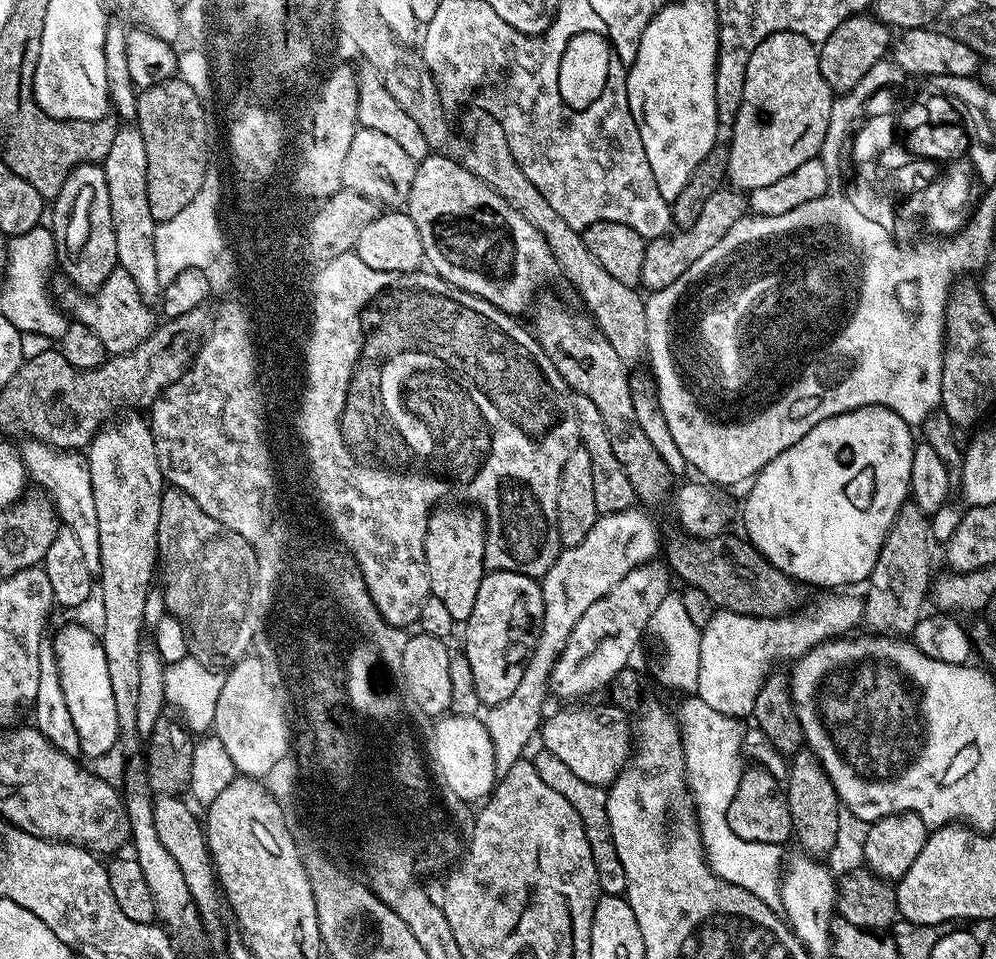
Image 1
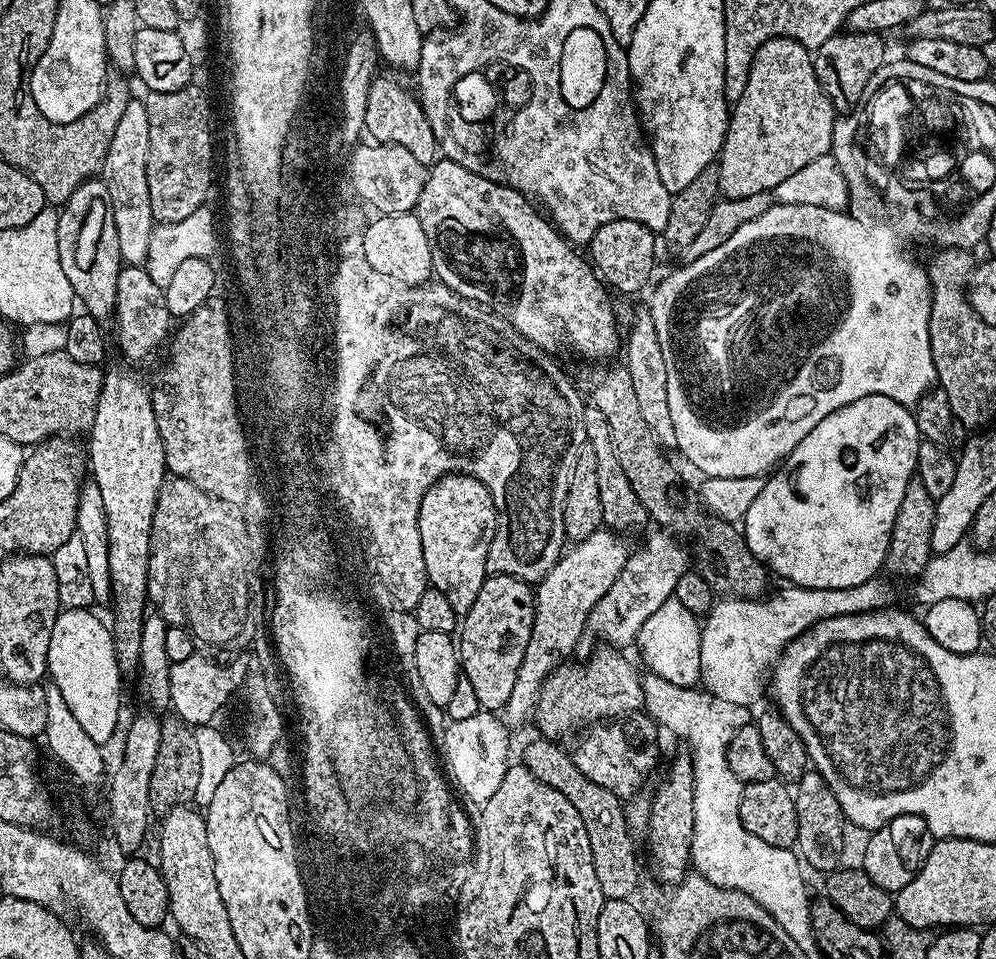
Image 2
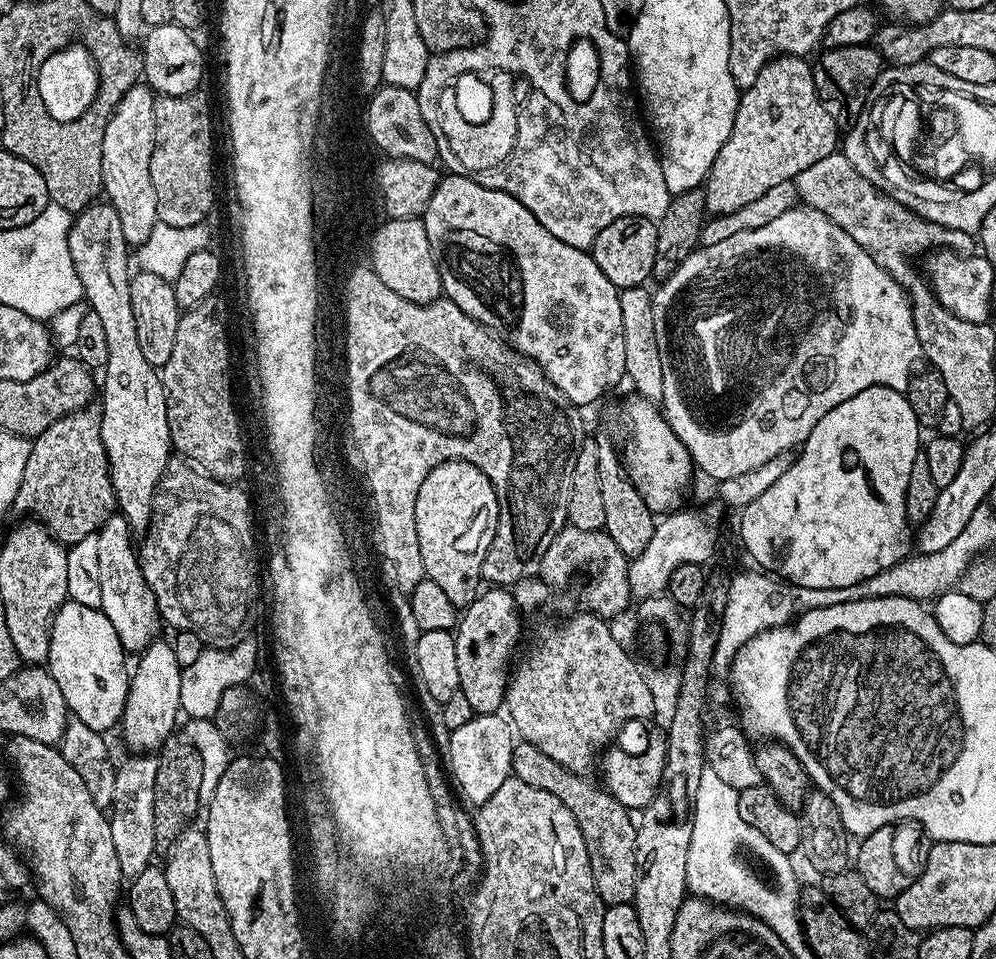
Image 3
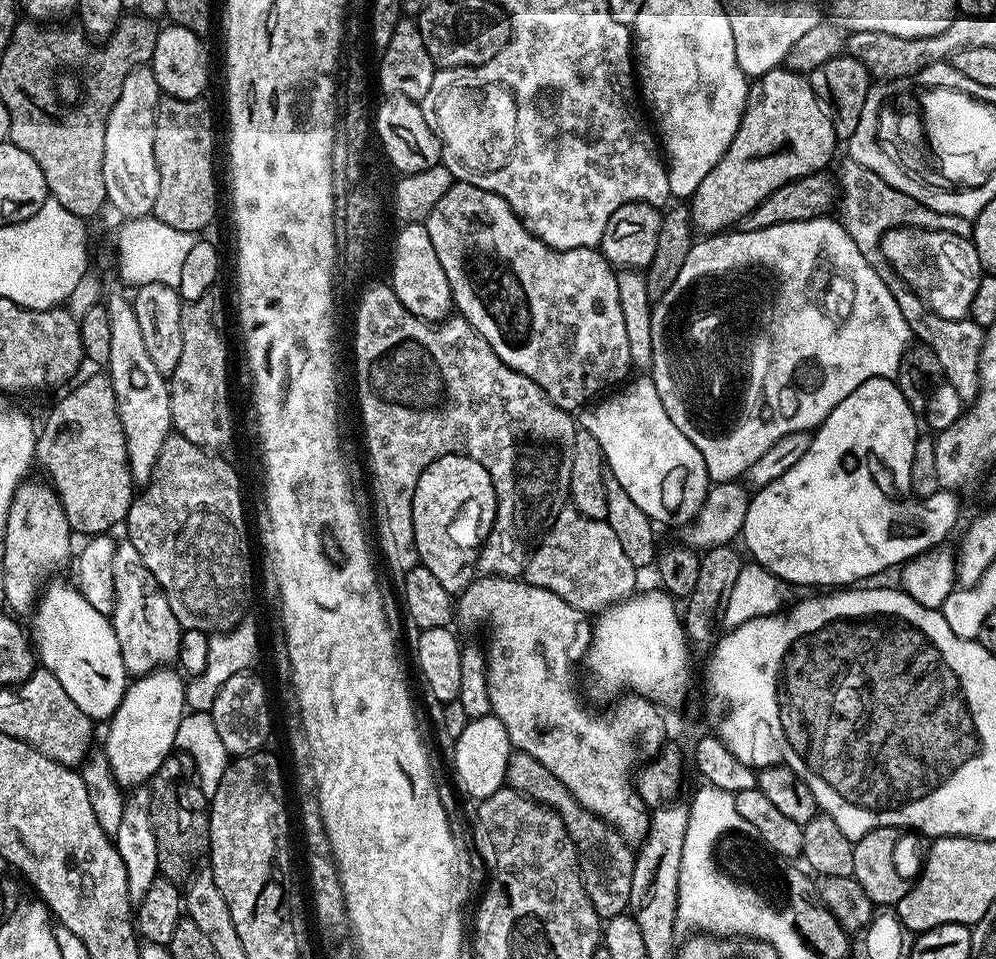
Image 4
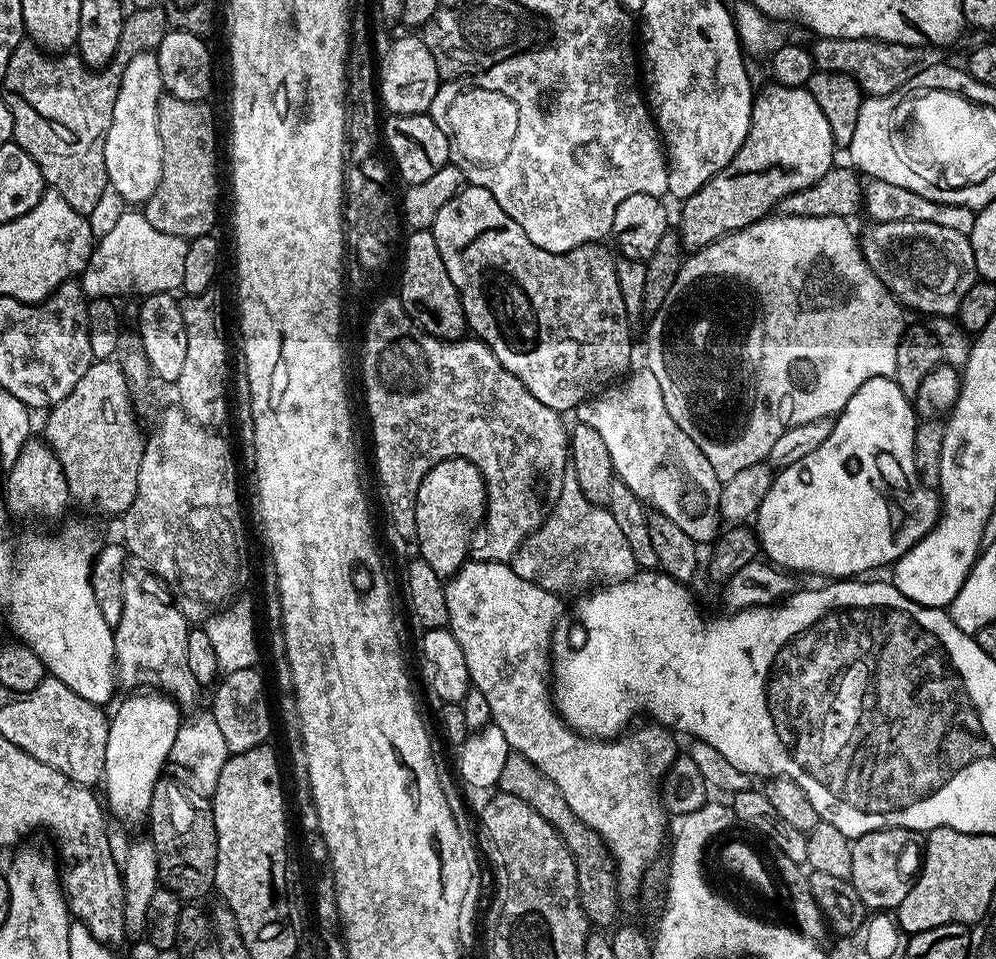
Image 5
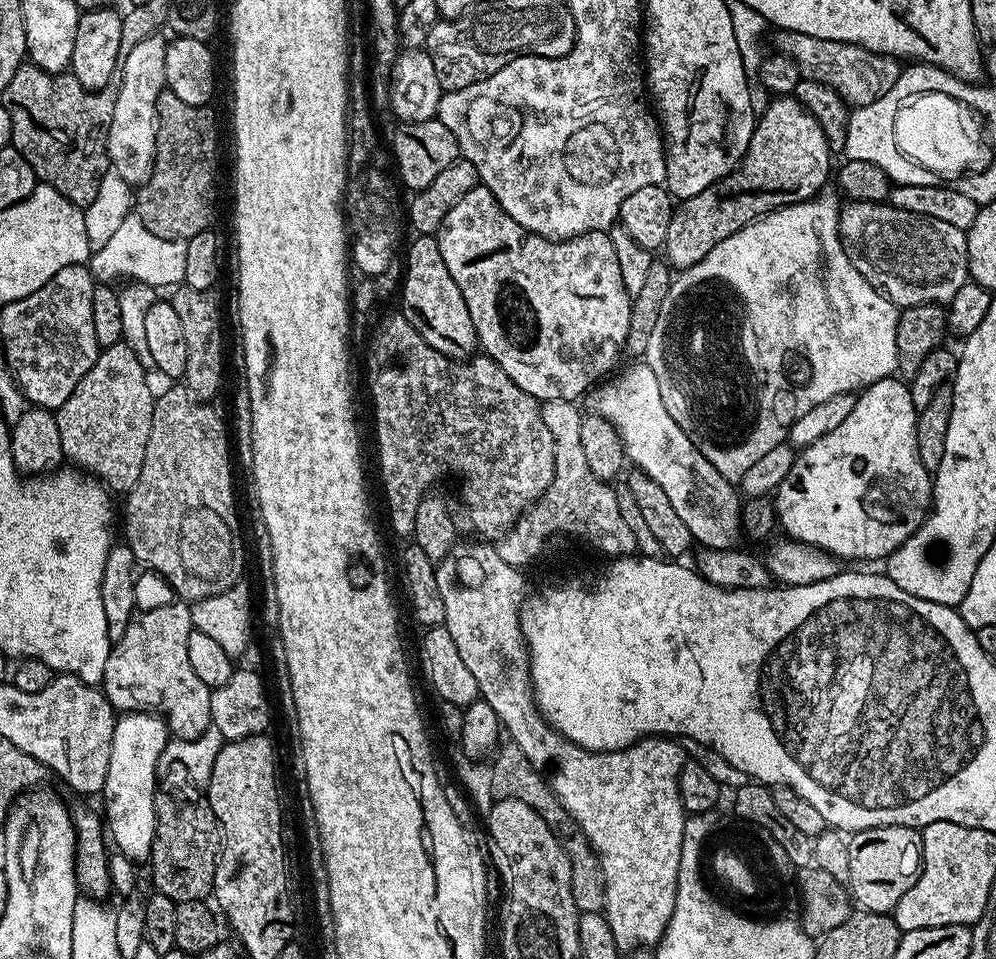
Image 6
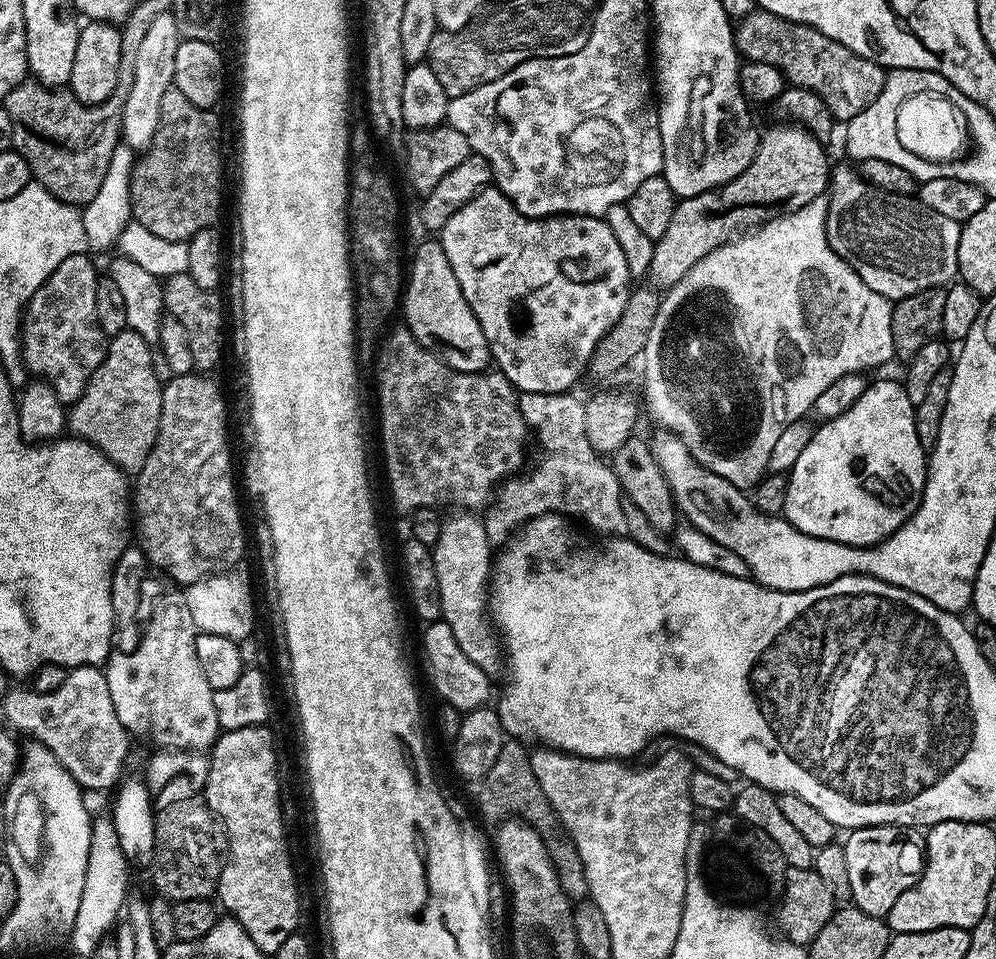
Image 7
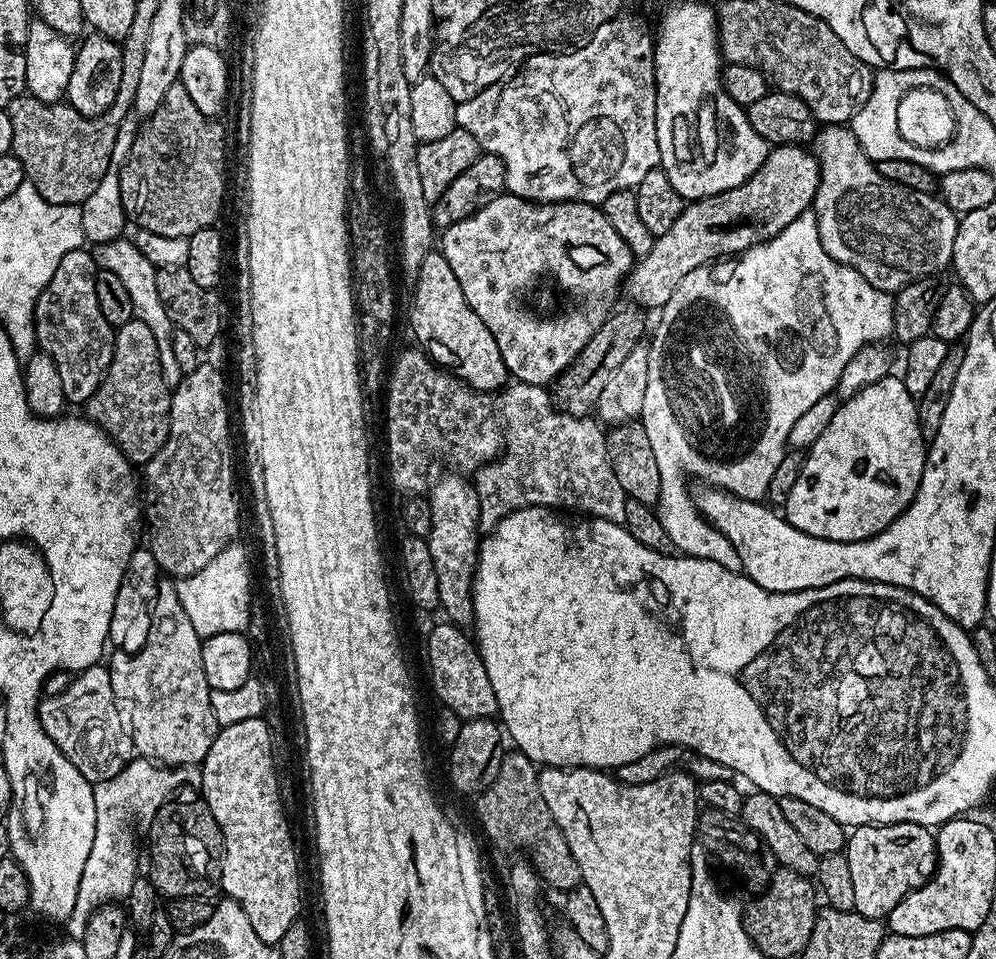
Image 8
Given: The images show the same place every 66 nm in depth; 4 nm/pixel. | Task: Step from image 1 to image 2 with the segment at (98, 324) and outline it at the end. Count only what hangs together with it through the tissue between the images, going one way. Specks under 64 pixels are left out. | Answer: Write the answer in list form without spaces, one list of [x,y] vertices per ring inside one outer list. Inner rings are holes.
[[[139,264],[121,267],[114,321],[116,320],[116,340],[128,359],[144,360],[164,339],[164,343],[169,339],[174,328],[174,317],[167,309],[164,291],[161,284],[150,278],[147,267]]]

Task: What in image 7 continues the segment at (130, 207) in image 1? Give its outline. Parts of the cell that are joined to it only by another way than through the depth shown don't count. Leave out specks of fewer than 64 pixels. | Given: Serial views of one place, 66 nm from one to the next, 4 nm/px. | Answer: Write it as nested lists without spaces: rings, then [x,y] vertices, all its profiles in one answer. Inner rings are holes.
[[[169,11],[158,15],[140,43],[138,58],[135,59],[134,86],[126,95],[121,122],[123,143],[132,149],[143,150],[152,145],[158,130],[158,118],[162,114],[162,94],[173,87],[174,54],[178,54],[181,39],[176,17]]]

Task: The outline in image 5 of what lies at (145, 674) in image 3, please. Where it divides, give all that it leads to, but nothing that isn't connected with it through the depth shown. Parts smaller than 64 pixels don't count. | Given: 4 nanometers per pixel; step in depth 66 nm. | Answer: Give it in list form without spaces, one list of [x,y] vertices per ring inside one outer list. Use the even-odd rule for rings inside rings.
[[[148,690],[136,692],[111,715],[106,740],[104,798],[109,813],[126,826],[147,819],[153,792],[160,774],[169,763],[169,754],[182,723],[181,707],[171,697]]]

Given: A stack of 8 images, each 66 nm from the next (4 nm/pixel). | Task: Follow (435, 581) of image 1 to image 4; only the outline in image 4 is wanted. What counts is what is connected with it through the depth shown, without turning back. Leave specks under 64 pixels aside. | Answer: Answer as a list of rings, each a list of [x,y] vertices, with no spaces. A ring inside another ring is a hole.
[[[446,454],[426,470],[422,470],[422,478],[418,478],[418,486],[414,486],[414,502],[412,503],[412,517],[414,518],[414,542],[419,563],[430,570],[438,578],[439,585],[451,594],[459,594],[468,587],[473,579],[472,567],[476,559],[481,559],[482,542],[487,541],[492,533],[492,523],[496,520],[496,491],[494,482],[482,466],[469,456]]]

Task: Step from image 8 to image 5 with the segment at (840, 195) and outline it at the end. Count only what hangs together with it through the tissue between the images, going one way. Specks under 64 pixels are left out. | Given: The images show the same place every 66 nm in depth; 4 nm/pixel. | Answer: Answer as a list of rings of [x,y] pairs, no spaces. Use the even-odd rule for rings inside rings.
[[[899,220],[873,223],[871,227],[865,230],[864,237],[859,237],[860,251],[864,253],[864,260],[871,266],[872,273],[888,287],[897,301],[905,309],[917,308],[925,312],[928,318],[955,317],[966,290],[970,290],[970,286],[978,279],[971,239],[958,230],[946,230],[946,226],[938,226],[938,222]]]

